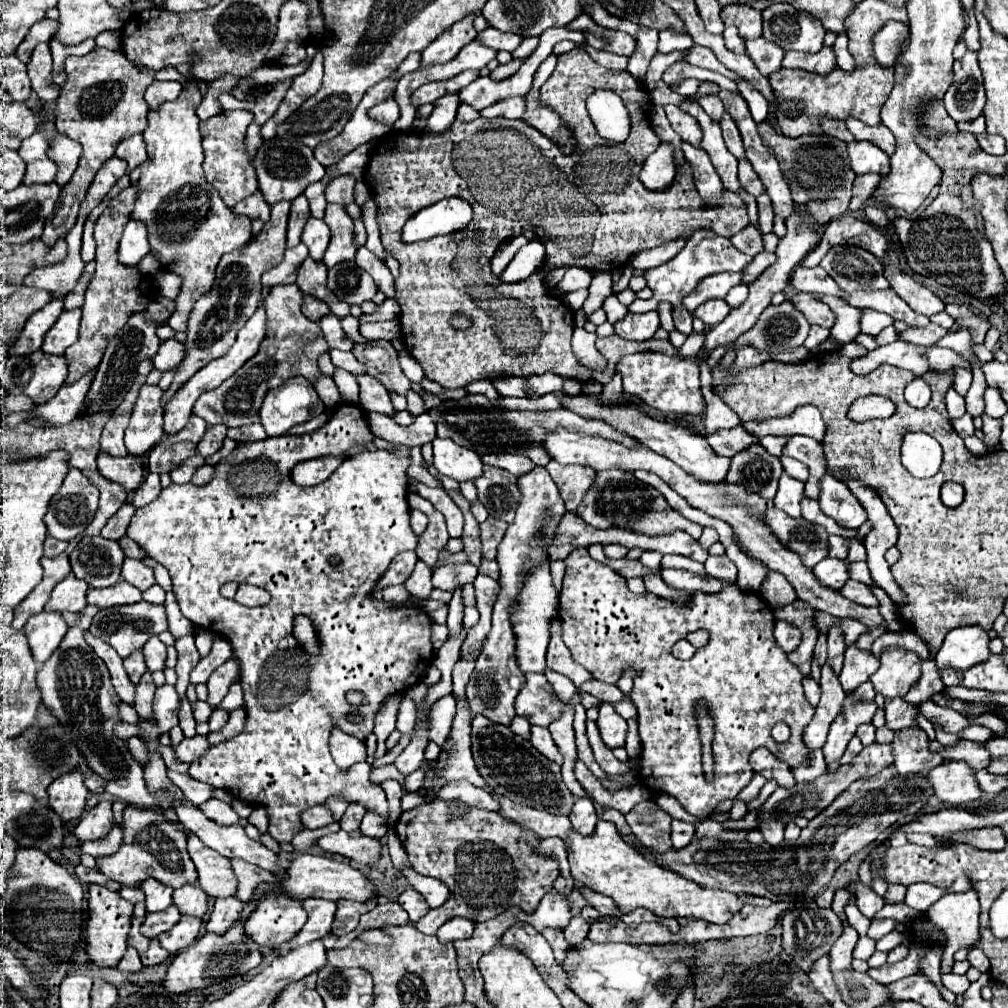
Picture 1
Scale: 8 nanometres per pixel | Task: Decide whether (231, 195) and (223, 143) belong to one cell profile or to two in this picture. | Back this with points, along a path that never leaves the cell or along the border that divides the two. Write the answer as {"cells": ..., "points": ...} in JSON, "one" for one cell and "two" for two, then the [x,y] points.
{"cells":"one","points":[[229,157]]}

